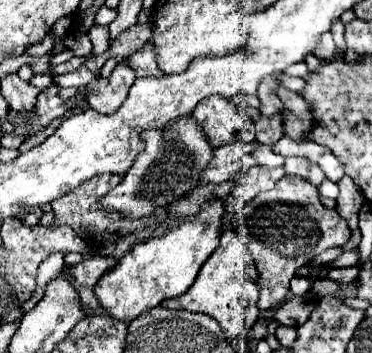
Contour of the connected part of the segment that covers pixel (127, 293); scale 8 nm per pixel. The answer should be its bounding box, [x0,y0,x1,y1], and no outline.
[95,198,225,322]

